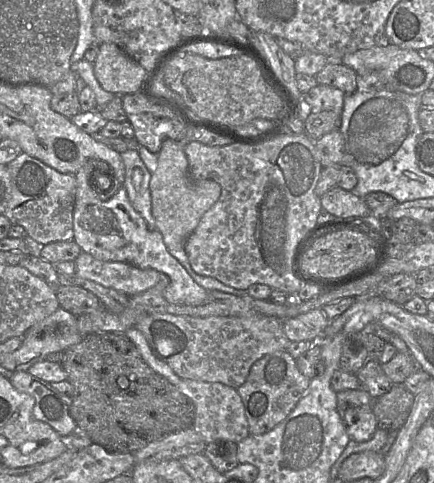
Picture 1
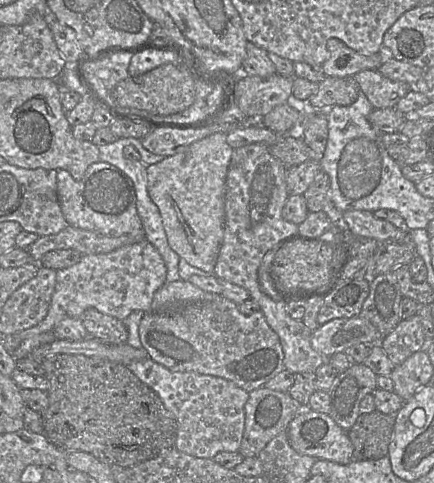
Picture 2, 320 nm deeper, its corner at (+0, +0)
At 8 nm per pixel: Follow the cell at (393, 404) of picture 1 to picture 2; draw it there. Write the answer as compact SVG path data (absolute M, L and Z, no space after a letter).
M375 410L360 414L347 435L353 446L352 461L379 460L388 455L395 415Z

